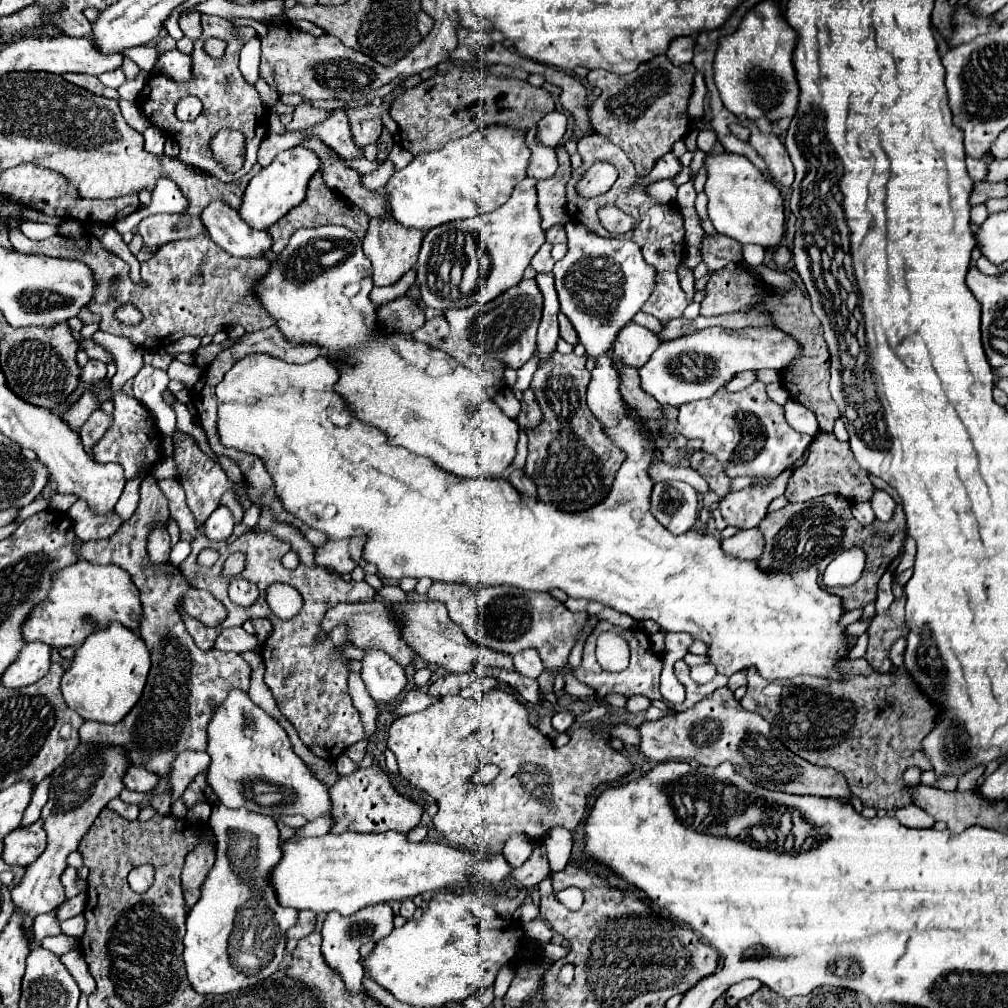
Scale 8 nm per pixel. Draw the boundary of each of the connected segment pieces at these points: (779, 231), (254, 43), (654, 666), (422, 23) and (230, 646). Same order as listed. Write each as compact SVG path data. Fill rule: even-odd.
M707 153L705 193L709 197L709 219L721 235L739 243L777 247L785 235L785 207L779 189L747 157L737 153Z
M253 37L249 43L243 45L241 49L241 61L239 61L239 69L243 73L243 77L249 77L251 83L257 83L259 79L259 39Z
M601 621L599 627L591 633L591 637L585 641L583 663L581 663L581 667L577 671L573 671L573 675L579 681L583 681L589 687L593 687L599 697L607 697L611 693L621 693L625 697L631 697L631 695L647 695L649 699L663 699L661 693L659 693L659 675L661 675L661 669L663 669L663 659L657 653L653 653L651 643L649 643L649 637L647 637L647 633L641 633L641 629L627 629L629 633L625 633L625 639L627 639L629 649L631 649L631 663L629 663L625 671L619 673L611 672L599 667L599 663L595 659L595 641L597 641L599 633L603 633L603 631L609 629L607 625L609 625L607 621Z
M419 11L419 17L417 17L417 29L421 33L421 37L427 37L429 31L433 29L433 19L429 15L425 15L423 11Z
M233 627L233 629L221 629L221 633L215 639L215 647L219 651L235 651L235 653L243 653L243 651L253 651L259 645L259 641L255 639L255 635L245 633L241 627Z

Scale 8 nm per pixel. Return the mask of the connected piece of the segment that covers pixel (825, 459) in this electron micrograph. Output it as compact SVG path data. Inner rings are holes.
M819 433L819 435L815 435L815 439L811 443L811 451L809 451L805 465L801 465L793 471L793 477L789 479L785 495L791 503L801 503L801 501L809 501L809 499L815 499L815 497L821 497L827 493L837 493L837 495L845 497L849 503L869 501L871 493L873 493L873 483L869 481L867 471L863 471L859 467L859 463L855 463L849 443L837 441L837 437L833 433Z

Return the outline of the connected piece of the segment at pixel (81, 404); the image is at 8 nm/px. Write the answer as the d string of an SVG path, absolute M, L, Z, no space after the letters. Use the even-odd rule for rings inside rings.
M85 391L71 407L67 407L67 411L61 413L61 419L65 423L69 423L73 427L73 431L81 431L83 423L91 417L93 411L101 409L101 401L97 397L97 393L93 391Z

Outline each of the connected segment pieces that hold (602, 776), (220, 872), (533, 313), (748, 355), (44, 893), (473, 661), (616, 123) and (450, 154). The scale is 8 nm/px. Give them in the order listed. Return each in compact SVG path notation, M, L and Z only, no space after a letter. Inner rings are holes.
M493 689L471 699L447 695L423 711L399 717L389 729L387 747L395 753L401 775L437 801L439 811L433 817L435 829L453 845L473 851L489 847L491 851L499 851L511 833L543 839L547 831L557 825L573 831L585 815L587 795L591 795L599 783L617 783L631 771L631 763L621 753L613 751L603 735L589 727L579 727L568 744L555 749L551 739L529 721L529 709L505 689ZM485 763L499 765L499 777L491 785L471 785L469 779Z
M217 803L209 823L217 839L217 859L203 881L199 901L189 909L187 935L183 941L187 977L193 989L205 995L239 991L273 975L283 959L287 929L291 929L299 917L293 907L279 905L271 883L271 871L283 857L275 819L271 815L229 809ZM249 881L251 895L245 899L245 885Z
M523 279L519 285L503 291L499 297L495 297L489 303L483 305L475 303L463 309L447 309L443 311L443 317L451 327L453 339L459 343L463 351L479 353L483 357L489 355L513 369L519 369L523 363L529 361L535 349L541 309L543 309L543 297L535 279Z
M707 327L687 337L663 341L651 359L639 369L641 387L653 395L661 405L679 407L689 401L711 397L723 383L745 369L775 369L783 371L801 355L801 345L781 329L739 329L727 331L721 327Z
M79 745L71 757L67 757L51 777L49 785L49 801L41 811L41 819L45 821L47 831L47 849L41 857L31 863L19 885L11 889L11 897L15 907L27 913L25 927L31 931L33 917L39 913L47 913L65 903L63 885L59 883L59 875L67 869L67 855L77 849L81 837L89 831L91 823L97 819L99 811L123 791L123 775L127 771L127 759L119 747L85 747ZM39 865L39 867L37 867Z
M375 597L377 601L383 601L389 607L389 613L393 621L399 627L399 635L403 641L411 643L411 647L431 665L443 665L451 673L467 673L475 669L477 663L489 665L489 667L501 667L507 671L515 671L513 667L513 655L503 655L501 651L491 651L491 649L481 649L475 641L467 639L463 631L449 619L447 609L443 603L433 603L433 601L419 601L419 603L387 603L381 597Z
M655 55L627 75L609 73L605 69L595 69L587 75L589 83L601 89L601 95L589 107L593 129L629 155L639 177L645 177L657 159L669 153L671 145L689 131L691 121L687 115L687 101L693 87L693 75L695 67L691 63L687 63L687 67L675 67L665 55ZM647 91L665 93L647 103Z
M489 125L489 127L483 127L483 129L479 129L467 137L453 139L443 149L423 153L423 155L415 157L405 169L395 171L395 175L385 185L391 215L407 227L431 229L431 227L437 227L441 223L491 213L493 209L503 205L509 199L513 187L521 179L527 177L529 159L531 159L531 149L527 147L525 131L515 131L511 127Z

